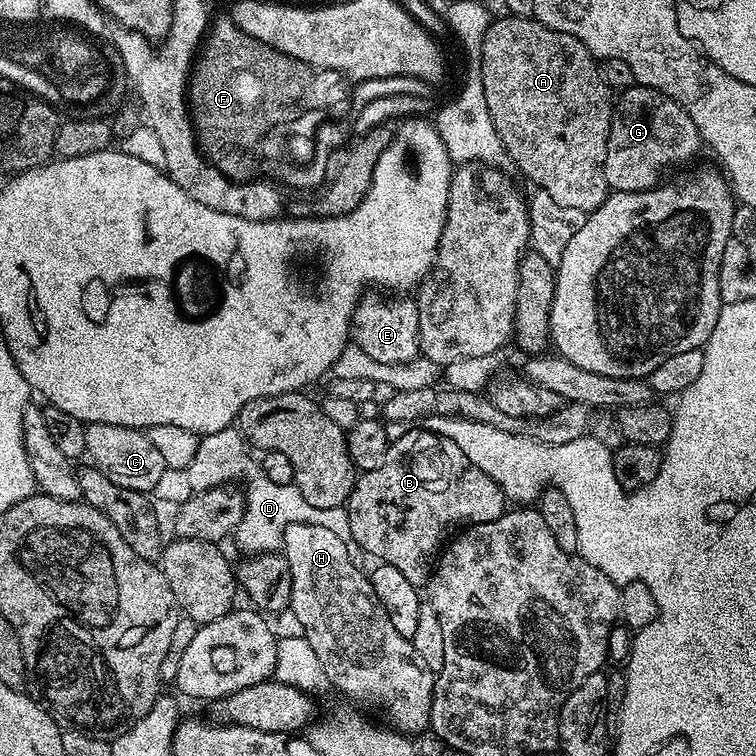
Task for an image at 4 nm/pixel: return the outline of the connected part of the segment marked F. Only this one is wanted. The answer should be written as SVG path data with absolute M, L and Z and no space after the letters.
M215 15L189 75L188 115L192 117L196 143L205 160L220 173L226 170L226 177L234 174L237 182L248 181L248 174L256 170L256 164L268 160L268 150L270 154L280 152L288 154L289 159L308 163L315 152L316 126L328 115L338 116L349 111L350 88L345 83L343 73L328 69L318 71L312 65L303 64L300 59L282 54L268 43L246 34L233 22L231 15Z

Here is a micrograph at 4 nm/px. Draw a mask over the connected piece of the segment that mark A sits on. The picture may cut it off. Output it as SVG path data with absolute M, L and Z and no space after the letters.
M501 15L501 20L493 19L486 30L485 38L481 42L481 78L484 93L486 94L486 106L490 110L490 116L494 126L498 130L498 138L502 138L504 150L509 161L516 163L516 168L535 186L539 191L550 194L554 202L561 206L571 206L574 210L582 210L586 214L593 212L610 195L610 189L606 182L606 146L610 138L610 126L614 111L614 100L610 95L610 89L602 82L598 74L598 60L592 55L590 49L582 46L578 38L566 34L562 30L554 30L546 26L541 20L532 16Z

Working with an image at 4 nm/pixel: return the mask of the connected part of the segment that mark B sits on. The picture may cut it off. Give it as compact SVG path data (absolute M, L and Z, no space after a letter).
M406 430L397 440L389 443L390 458L382 466L357 475L356 484L348 496L346 511L350 518L350 534L354 534L354 542L362 546L364 553L371 559L373 556L373 561L394 566L394 570L399 570L420 590L429 583L429 565L441 551L440 539L443 538L444 531L455 524L471 526L497 520L506 511L506 497L504 491L489 476L482 474L478 466L464 457L462 450L458 450L458 446L450 442L450 438L435 436L433 432L423 430L412 431L416 430Z

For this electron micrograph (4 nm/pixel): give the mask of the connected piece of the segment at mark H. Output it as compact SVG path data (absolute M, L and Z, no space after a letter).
M298 522L284 532L282 555L292 575L290 612L296 615L297 622L304 627L301 628L302 634L310 642L314 654L318 654L318 662L322 662L322 670L326 670L329 685L345 692L352 700L376 703L389 720L387 723L401 734L413 734L423 728L425 731L429 727L434 673L426 666L426 662L422 662L411 639L394 630L390 614L386 614L374 594L371 579L363 572L365 569L350 558L346 542L342 542L334 530L326 530L326 526Z

